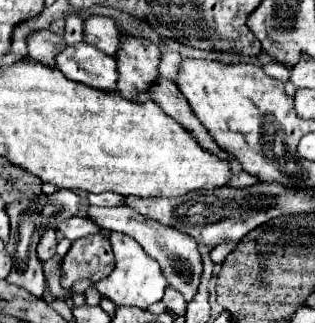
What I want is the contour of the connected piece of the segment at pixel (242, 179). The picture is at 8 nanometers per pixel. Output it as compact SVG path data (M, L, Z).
M242 170L239 173L233 175L228 186L241 189L256 183L259 183L259 179L257 179L257 177L253 177L252 175L249 175L249 173Z

